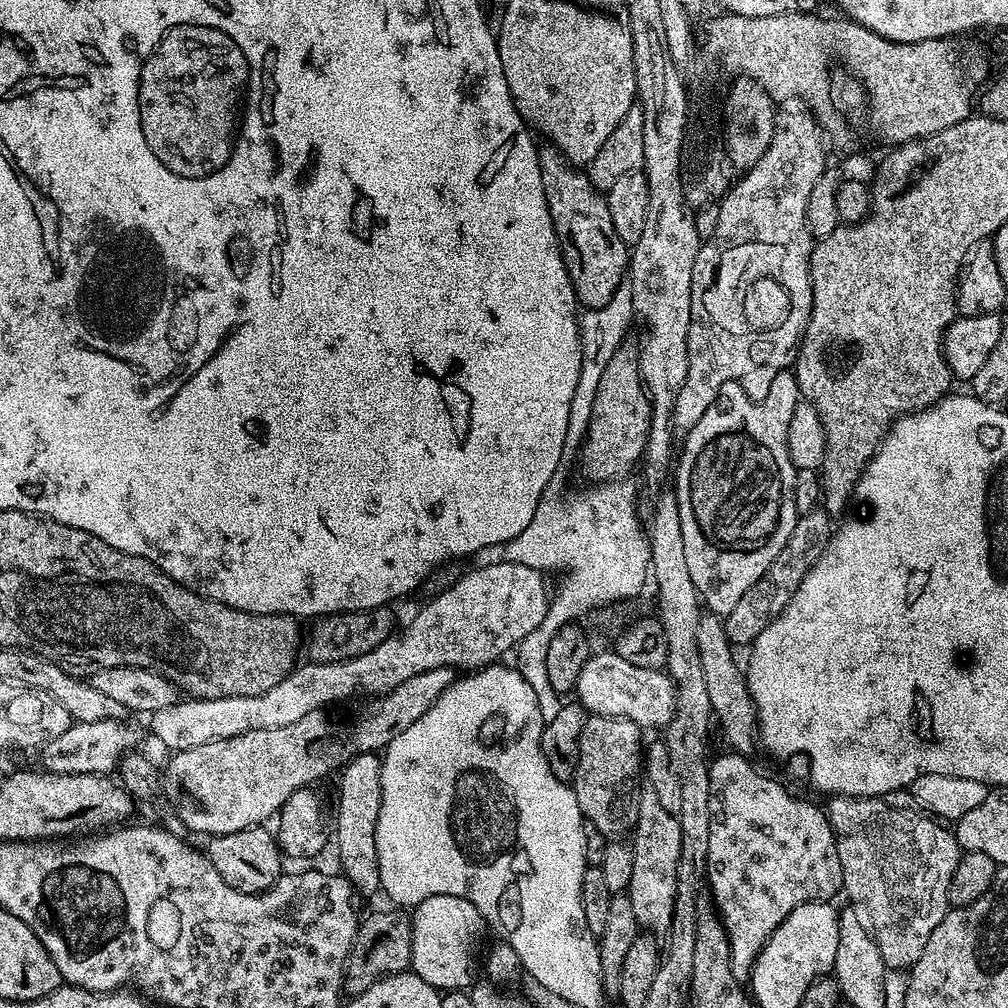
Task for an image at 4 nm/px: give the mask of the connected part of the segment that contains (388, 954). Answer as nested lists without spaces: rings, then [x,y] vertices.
[[[376,912],[373,916],[365,915],[360,922],[360,931],[356,934],[356,941],[352,943],[352,949],[348,955],[348,961],[344,967],[344,992],[349,997],[362,994],[374,986],[376,980],[383,976],[393,976],[399,972],[409,971],[412,963],[412,921],[407,915],[399,916],[396,912]]]

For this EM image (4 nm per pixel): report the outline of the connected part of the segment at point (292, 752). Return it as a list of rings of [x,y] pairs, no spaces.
[[[439,668],[422,674],[414,674],[414,678],[406,678],[393,690],[383,696],[369,699],[368,704],[357,716],[349,720],[335,720],[325,709],[319,708],[306,718],[294,722],[290,726],[274,726],[274,730],[246,730],[246,734],[234,734],[234,738],[222,738],[214,742],[206,742],[206,746],[194,746],[190,750],[182,750],[171,757],[168,772],[172,775],[172,804],[175,815],[180,817],[185,829],[192,832],[205,832],[211,838],[222,834],[234,834],[238,830],[246,830],[261,825],[279,813],[280,807],[300,788],[315,785],[315,780],[323,776],[339,773],[344,765],[349,764],[355,756],[367,752],[379,753],[387,748],[389,742],[406,726],[414,726],[434,702],[442,695],[454,679],[453,669]]]

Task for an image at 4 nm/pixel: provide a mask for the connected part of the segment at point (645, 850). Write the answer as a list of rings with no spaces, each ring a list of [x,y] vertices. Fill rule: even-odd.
[[[641,787],[638,822],[630,843],[634,854],[634,870],[630,873],[630,886],[626,895],[630,898],[630,906],[634,906],[634,918],[640,923],[641,929],[649,933],[667,933],[672,926],[674,898],[678,890],[682,830],[677,813],[663,808],[652,787]]]

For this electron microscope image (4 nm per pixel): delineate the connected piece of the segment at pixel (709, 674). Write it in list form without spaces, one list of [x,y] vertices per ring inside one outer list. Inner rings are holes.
[[[705,611],[698,622],[698,655],[702,657],[702,674],[706,678],[706,694],[710,694],[710,702],[715,719],[720,719],[720,728],[724,731],[724,740],[731,751],[740,753],[741,756],[751,757],[752,751],[758,748],[758,725],[756,722],[756,708],[752,704],[752,695],[748,689],[745,673],[736,665],[732,657],[733,645],[728,643],[724,630],[724,621],[713,612]]]

